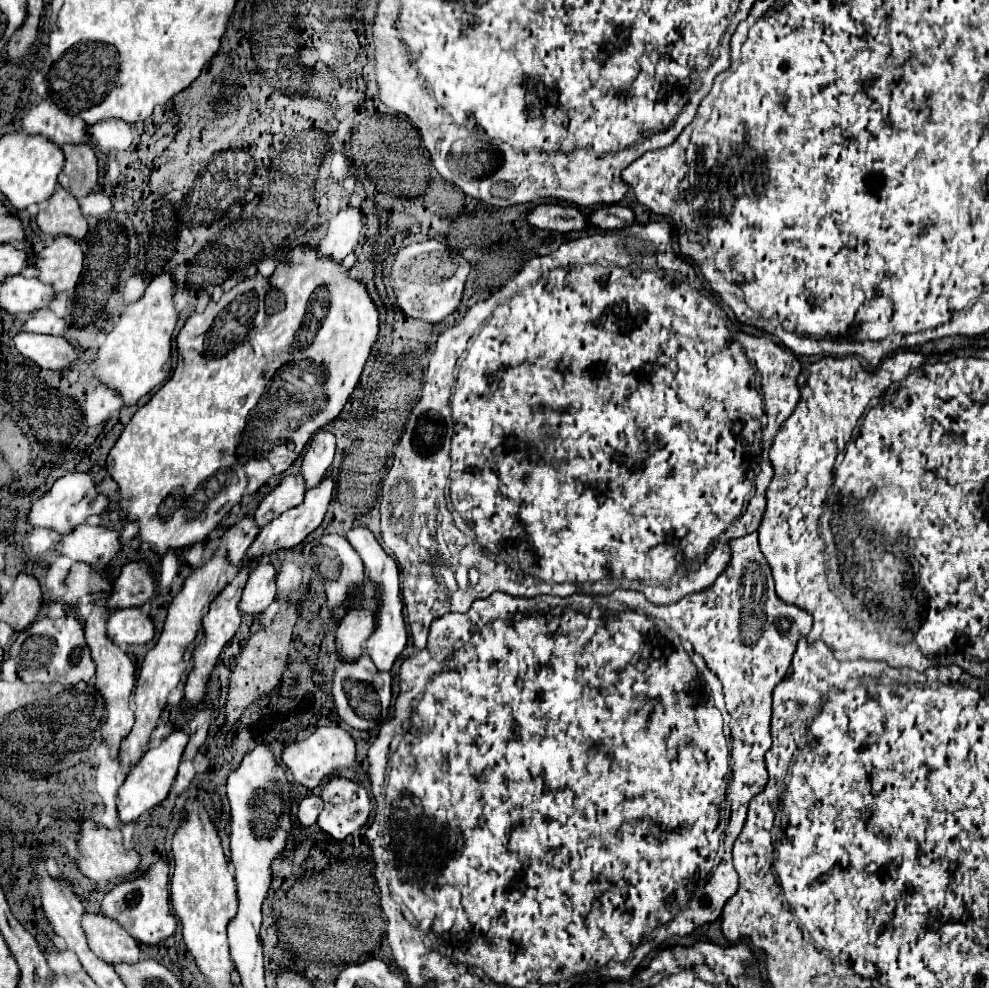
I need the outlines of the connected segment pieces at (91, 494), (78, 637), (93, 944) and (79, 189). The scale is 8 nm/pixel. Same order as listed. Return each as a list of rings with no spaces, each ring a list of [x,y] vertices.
[[[67,474],[59,478],[49,492],[45,492],[29,510],[27,522],[37,528],[51,528],[55,532],[69,532],[77,524],[83,524],[87,516],[101,514],[107,508],[107,498],[97,492],[95,480],[91,474]]]
[[[67,612],[59,618],[37,618],[35,622],[25,628],[25,632],[19,632],[11,648],[7,650],[7,656],[17,662],[17,676],[29,684],[29,682],[41,682],[45,686],[59,682],[59,684],[77,684],[77,682],[89,682],[95,676],[93,660],[89,656],[89,648],[85,644],[83,626],[79,620]]]
[[[85,912],[81,918],[81,926],[87,936],[89,948],[107,964],[115,964],[117,960],[139,960],[141,952],[137,942],[121,928],[117,920],[103,914]]]
[[[63,144],[61,150],[65,156],[65,166],[57,178],[59,184],[75,198],[87,196],[99,184],[99,170],[93,148],[89,144]]]

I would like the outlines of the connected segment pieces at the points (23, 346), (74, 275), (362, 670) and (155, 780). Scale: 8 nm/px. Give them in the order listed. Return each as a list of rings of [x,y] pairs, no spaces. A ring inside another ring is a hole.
[[[19,332],[13,336],[13,342],[17,352],[27,360],[33,360],[39,368],[61,370],[69,366],[69,362],[75,362],[77,358],[71,344],[65,342],[65,338],[61,336]]]
[[[57,236],[39,252],[35,266],[43,284],[51,284],[55,292],[67,292],[75,288],[81,276],[83,252],[73,238]]]
[[[365,654],[359,656],[355,662],[339,662],[339,666],[333,670],[331,696],[341,720],[345,720],[355,730],[373,730],[389,718],[391,676],[389,672],[379,672],[373,660]],[[343,682],[353,682],[355,686],[343,686]]]
[[[175,730],[157,748],[147,750],[143,754],[143,758],[131,768],[129,776],[125,778],[125,782],[121,784],[121,788],[117,792],[117,814],[123,824],[139,820],[143,814],[147,814],[151,808],[159,806],[167,798],[169,788],[177,776],[177,766],[183,756],[183,750],[185,750],[185,740],[189,740],[189,736],[185,736],[183,730]]]

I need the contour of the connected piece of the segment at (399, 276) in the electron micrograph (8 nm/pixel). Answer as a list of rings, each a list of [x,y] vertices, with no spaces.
[[[425,240],[401,248],[395,254],[391,268],[385,270],[385,276],[389,276],[389,284],[395,292],[397,308],[407,318],[437,324],[459,306],[461,292],[469,276],[469,264],[459,252],[449,250],[443,242]]]

